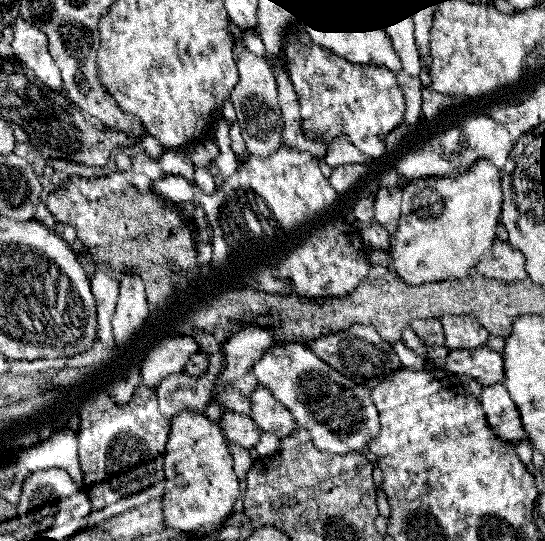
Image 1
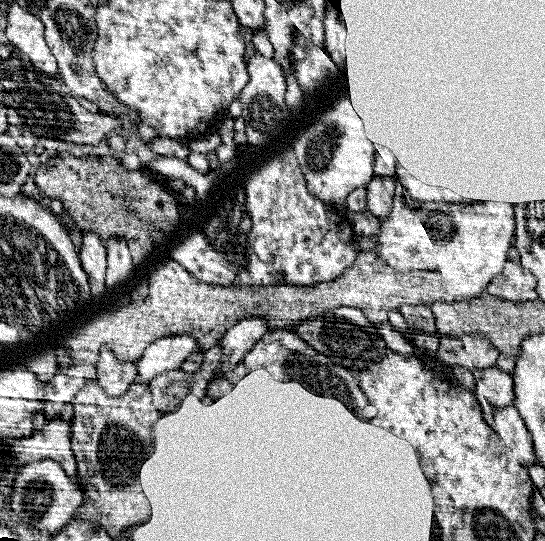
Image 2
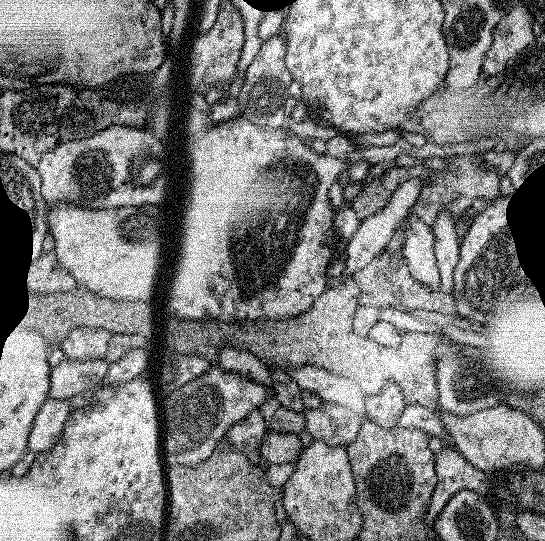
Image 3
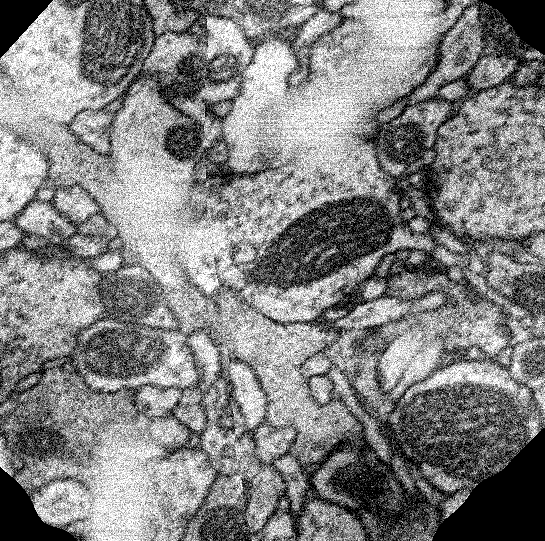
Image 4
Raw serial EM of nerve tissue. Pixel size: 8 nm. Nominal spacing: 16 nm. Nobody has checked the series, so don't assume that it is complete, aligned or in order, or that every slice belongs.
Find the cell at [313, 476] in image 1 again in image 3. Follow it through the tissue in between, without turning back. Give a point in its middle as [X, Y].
[201, 516]

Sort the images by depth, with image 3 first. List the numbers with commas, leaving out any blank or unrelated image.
3, 4, 2, 1

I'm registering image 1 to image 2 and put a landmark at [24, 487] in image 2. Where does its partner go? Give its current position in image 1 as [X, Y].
[32, 496]

